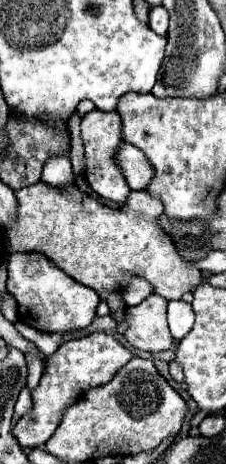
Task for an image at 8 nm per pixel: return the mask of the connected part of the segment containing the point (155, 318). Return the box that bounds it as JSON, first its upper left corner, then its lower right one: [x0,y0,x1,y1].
[125,295,173,351]

